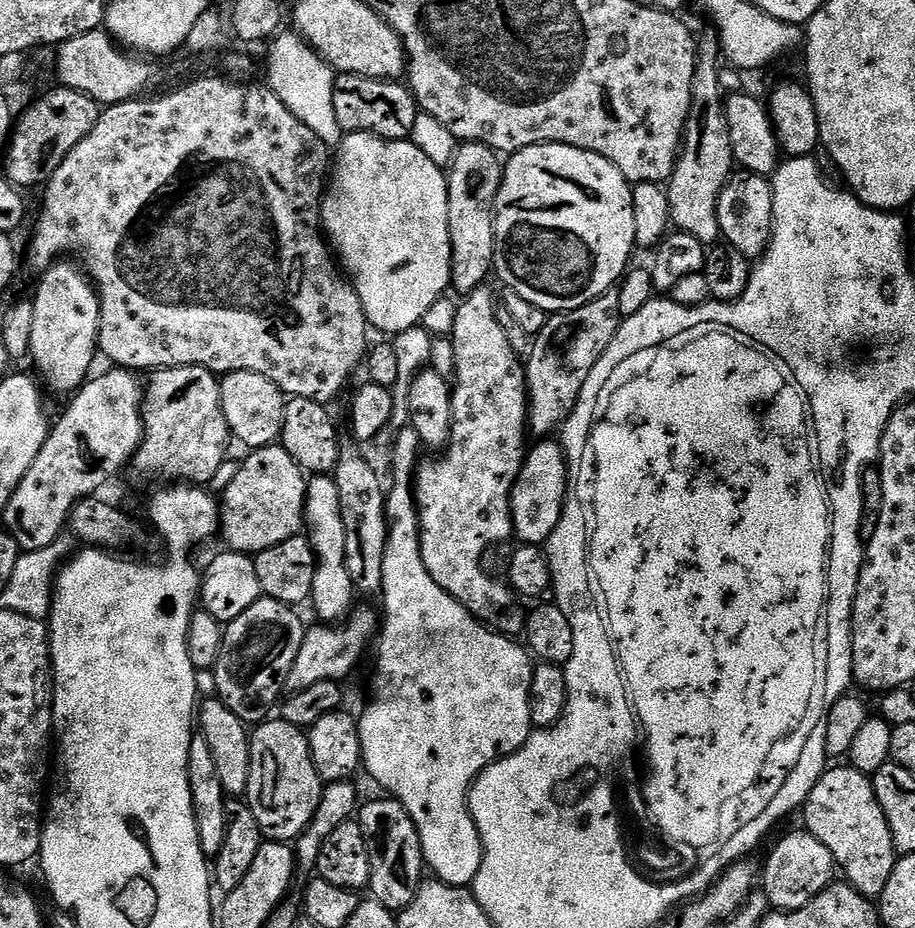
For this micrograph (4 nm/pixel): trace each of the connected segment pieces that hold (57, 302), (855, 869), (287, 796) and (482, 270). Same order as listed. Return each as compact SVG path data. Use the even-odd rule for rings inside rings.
M57 262L51 268L47 268L39 277L39 280L40 285L37 286L36 296L34 295L34 299L32 300L32 305L34 306L34 331L30 334L30 346L28 347L30 360L36 363L37 373L35 372L35 375L42 381L44 388L49 393L51 393L50 391L57 392L58 395L64 396L63 398L68 398L77 390L84 387L86 381L89 379L90 373L93 371L91 368L92 363L96 360L96 356L98 360L98 345L100 342L100 293L96 291L96 286L92 283L88 273L76 262Z
M829 767L820 775L820 781L802 805L803 827L830 850L847 883L863 896L878 898L886 890L890 874L894 874L898 853L892 845L890 826L886 814L882 814L882 806L878 806L871 779L856 768L843 767Z
M269 718L255 725L251 737L248 809L258 818L265 841L295 842L314 818L322 791L320 775L310 758L305 729L290 726L290 722L279 718Z
M461 143L455 151L448 177L448 225L452 247L452 282L460 294L481 287L496 263L496 195L504 177L502 160L485 144Z

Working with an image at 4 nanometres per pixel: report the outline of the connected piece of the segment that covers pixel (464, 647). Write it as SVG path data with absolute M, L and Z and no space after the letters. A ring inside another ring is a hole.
M412 427L404 428L395 433L394 438L396 438L396 449L392 452L392 472L396 475L396 481L393 484L390 484L390 487L386 492L386 511L388 513L388 537L386 538L386 554L382 558L382 586L380 591L382 593L382 601L384 600L384 612L382 608L382 631L378 636L378 644L380 640L380 653L376 656L376 681L372 684L372 701L368 704L368 709L364 713L359 713L358 723L360 725L360 741L362 742L362 754L364 759L362 761L363 767L372 774L375 778L378 778L378 782L384 787L385 793L394 800L400 801L405 810L408 811L410 818L413 819L414 826L417 827L417 832L421 838L421 850L424 852L424 862L427 868L427 871L430 873L433 872L435 879L442 884L449 884L455 888L468 888L474 882L474 878L478 874L478 870L482 866L482 858L484 857L484 847L482 846L482 838L478 834L478 826L474 822L474 818L470 814L468 809L468 792L472 788L473 782L480 777L480 773L484 769L489 768L495 760L499 760L502 756L509 756L514 754L522 745L528 741L529 736L532 735L534 727L531 720L531 710L530 710L530 698L531 698L531 678L532 672L534 669L534 660L530 655L527 647L523 643L517 642L511 636L502 636L499 632L488 627L487 624L482 624L480 621L475 620L475 618L465 610L462 605L450 594L446 594L446 590L442 590L442 586L438 586L438 582L434 582L434 578L430 578L430 570L426 570L426 562L422 562L422 546L420 545L420 511L416 509L416 493L414 491L414 477L416 474L416 469L418 467L418 459L416 460L416 455L419 452L422 452L422 445L418 434L413 430Z

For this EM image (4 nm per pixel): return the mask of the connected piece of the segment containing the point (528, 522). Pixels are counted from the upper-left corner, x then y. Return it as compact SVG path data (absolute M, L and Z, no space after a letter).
M542 440L527 451L522 470L512 487L513 533L519 543L545 545L564 513L568 490L568 467L563 447L554 440Z

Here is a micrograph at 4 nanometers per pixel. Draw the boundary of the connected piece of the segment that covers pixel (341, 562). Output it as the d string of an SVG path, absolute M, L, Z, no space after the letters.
M316 474L308 480L304 523L307 540L316 555L310 607L320 615L321 621L343 621L353 611L358 593L350 578L350 570L346 570L346 522L342 522L342 498L338 498L338 486L331 475Z

